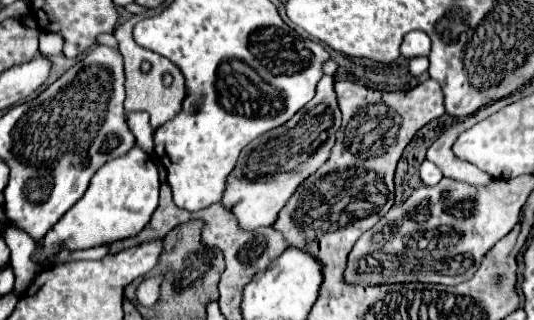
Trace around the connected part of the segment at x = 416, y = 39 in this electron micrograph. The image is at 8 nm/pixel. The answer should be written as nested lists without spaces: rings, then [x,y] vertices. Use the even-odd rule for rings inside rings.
[[[411,31],[405,36],[401,44],[401,56],[403,58],[417,58],[417,56],[429,56],[431,52],[431,40],[423,31]]]

